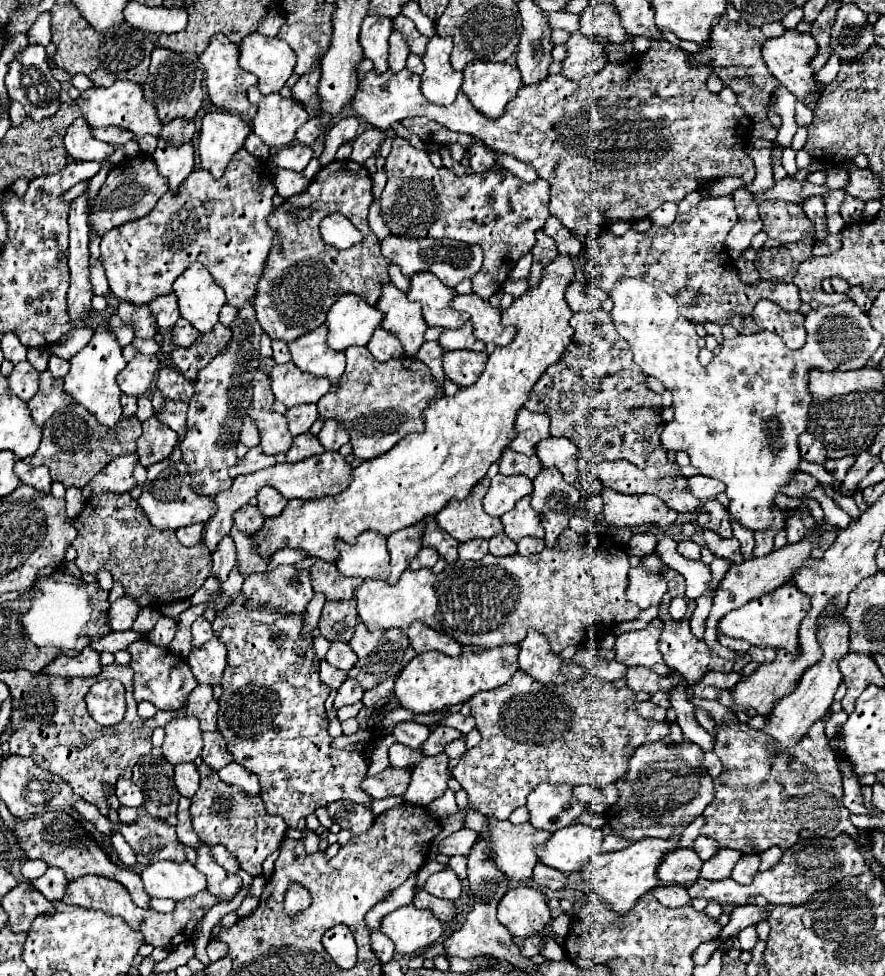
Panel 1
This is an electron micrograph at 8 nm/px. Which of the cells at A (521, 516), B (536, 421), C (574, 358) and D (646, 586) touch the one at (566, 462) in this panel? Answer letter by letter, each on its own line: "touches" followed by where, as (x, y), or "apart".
A: apart
B: touches (539, 442)
C: touches (571, 441)
D: apart

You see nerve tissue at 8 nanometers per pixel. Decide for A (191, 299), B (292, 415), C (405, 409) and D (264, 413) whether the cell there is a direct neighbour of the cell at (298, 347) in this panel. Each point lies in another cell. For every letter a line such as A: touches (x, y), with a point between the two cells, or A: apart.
A: apart
B: apart
C: touches (344, 370)
D: apart

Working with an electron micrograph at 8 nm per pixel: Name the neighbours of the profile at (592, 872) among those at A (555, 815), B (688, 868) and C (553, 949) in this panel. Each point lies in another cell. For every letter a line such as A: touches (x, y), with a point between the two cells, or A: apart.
A: apart
B: touches (660, 864)
C: apart

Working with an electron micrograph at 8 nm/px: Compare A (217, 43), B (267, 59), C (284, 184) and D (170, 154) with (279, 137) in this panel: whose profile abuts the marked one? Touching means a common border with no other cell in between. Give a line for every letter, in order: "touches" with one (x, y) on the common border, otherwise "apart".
A: touches (247, 94)
B: touches (265, 94)
C: apart
D: apart

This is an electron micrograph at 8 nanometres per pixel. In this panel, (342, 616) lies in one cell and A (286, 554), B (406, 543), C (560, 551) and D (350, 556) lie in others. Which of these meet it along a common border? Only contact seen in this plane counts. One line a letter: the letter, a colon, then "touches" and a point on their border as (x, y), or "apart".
A: apart
B: apart
C: touches (356, 607)
D: apart

